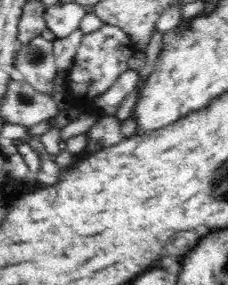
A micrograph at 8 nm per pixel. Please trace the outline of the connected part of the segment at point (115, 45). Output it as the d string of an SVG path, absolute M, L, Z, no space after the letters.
M104 23L103 27L91 34L84 34L79 43L72 67L67 71L66 101L69 108L74 107L80 114L96 113L102 116L95 106L95 98L111 88L111 84L123 74L127 67L127 60L133 56L136 48L131 39L117 26Z

